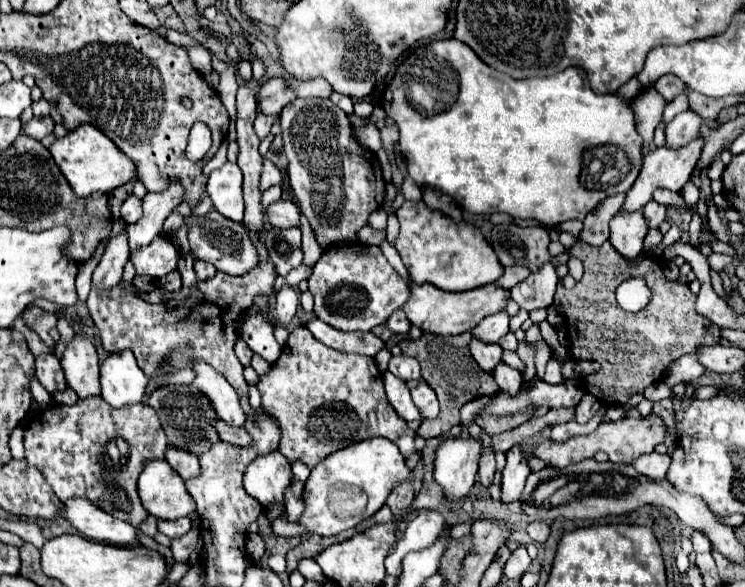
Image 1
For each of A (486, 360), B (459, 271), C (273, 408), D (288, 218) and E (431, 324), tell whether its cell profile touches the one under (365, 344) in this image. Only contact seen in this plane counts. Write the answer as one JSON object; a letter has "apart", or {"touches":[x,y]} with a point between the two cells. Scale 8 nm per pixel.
{"A":"apart","B":"apart","C":{"touches":[334,348]},"D":"apart","E":"apart"}

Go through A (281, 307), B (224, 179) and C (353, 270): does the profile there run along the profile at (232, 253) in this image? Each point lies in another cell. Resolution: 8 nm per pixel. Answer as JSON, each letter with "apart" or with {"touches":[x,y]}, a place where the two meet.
{"A":"apart","B":{"touches":[226,217]},"C":"apart"}

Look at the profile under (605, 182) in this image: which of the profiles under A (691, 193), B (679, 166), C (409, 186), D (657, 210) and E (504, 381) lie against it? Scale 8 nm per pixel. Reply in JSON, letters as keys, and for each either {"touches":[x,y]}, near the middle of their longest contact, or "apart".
{"A":"apart","B":{"touches":[638,173]},"C":{"touches":[414,180]},"D":"apart","E":"apart"}

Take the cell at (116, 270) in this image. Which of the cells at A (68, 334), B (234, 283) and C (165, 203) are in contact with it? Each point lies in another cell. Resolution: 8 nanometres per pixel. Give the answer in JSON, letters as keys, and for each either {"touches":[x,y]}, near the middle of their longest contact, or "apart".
{"A":"apart","B":{"touches":[104,290]},"C":{"touches":[127,241]}}

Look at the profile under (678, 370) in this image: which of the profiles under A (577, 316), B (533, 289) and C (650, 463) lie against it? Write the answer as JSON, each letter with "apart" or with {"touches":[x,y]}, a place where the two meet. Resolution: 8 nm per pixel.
{"A":{"touches":[673,361]},"B":"apart","C":"apart"}

